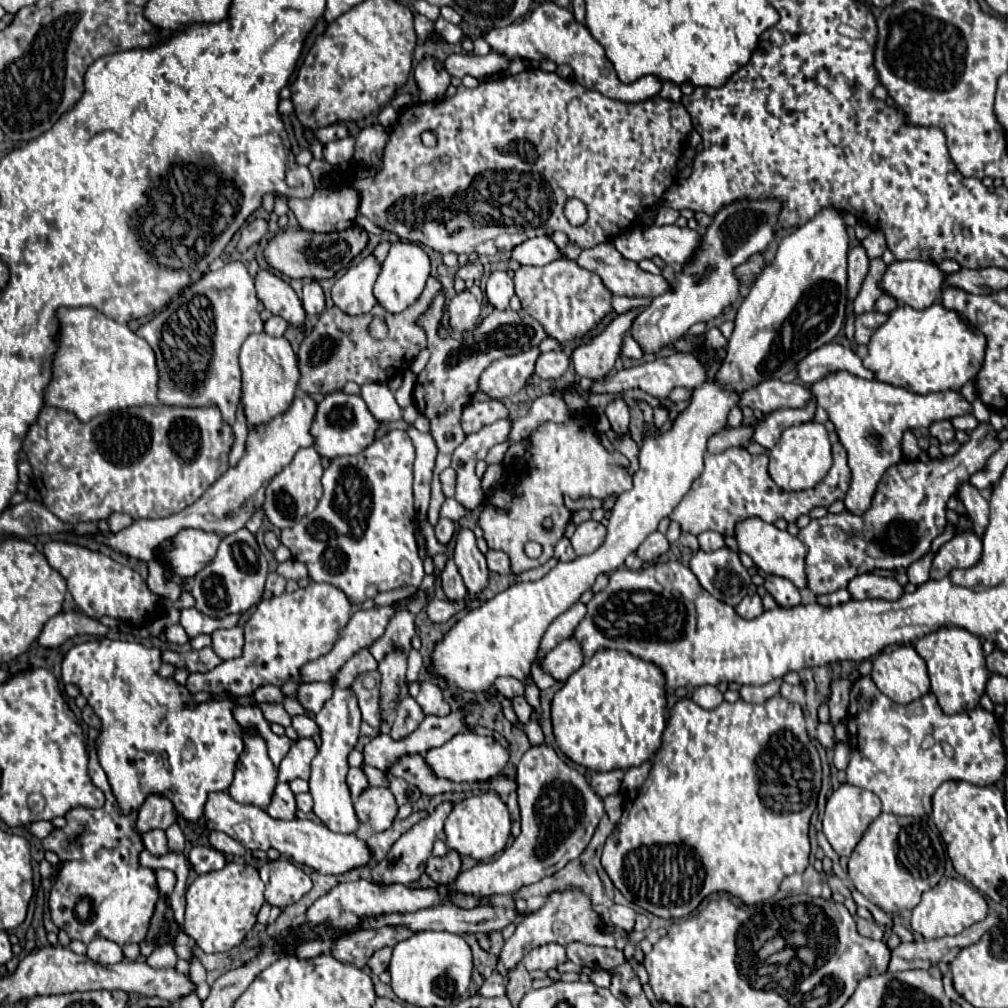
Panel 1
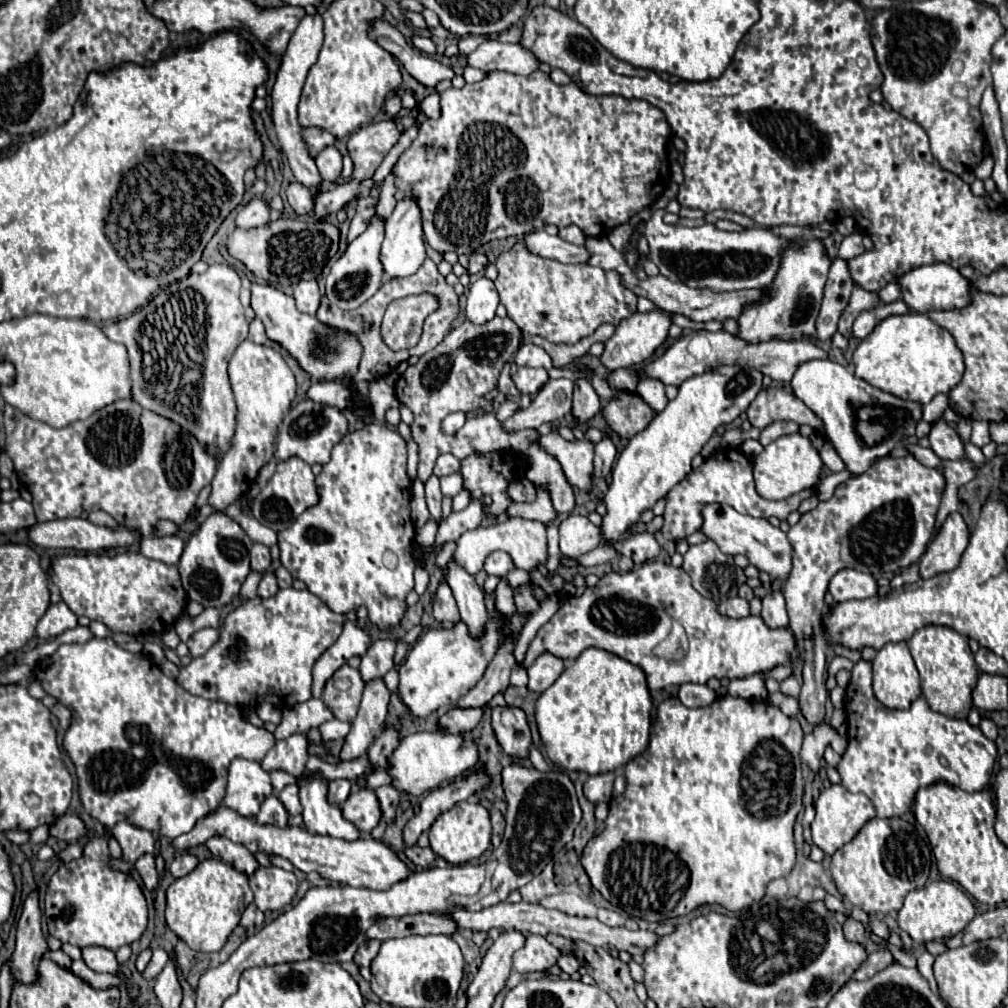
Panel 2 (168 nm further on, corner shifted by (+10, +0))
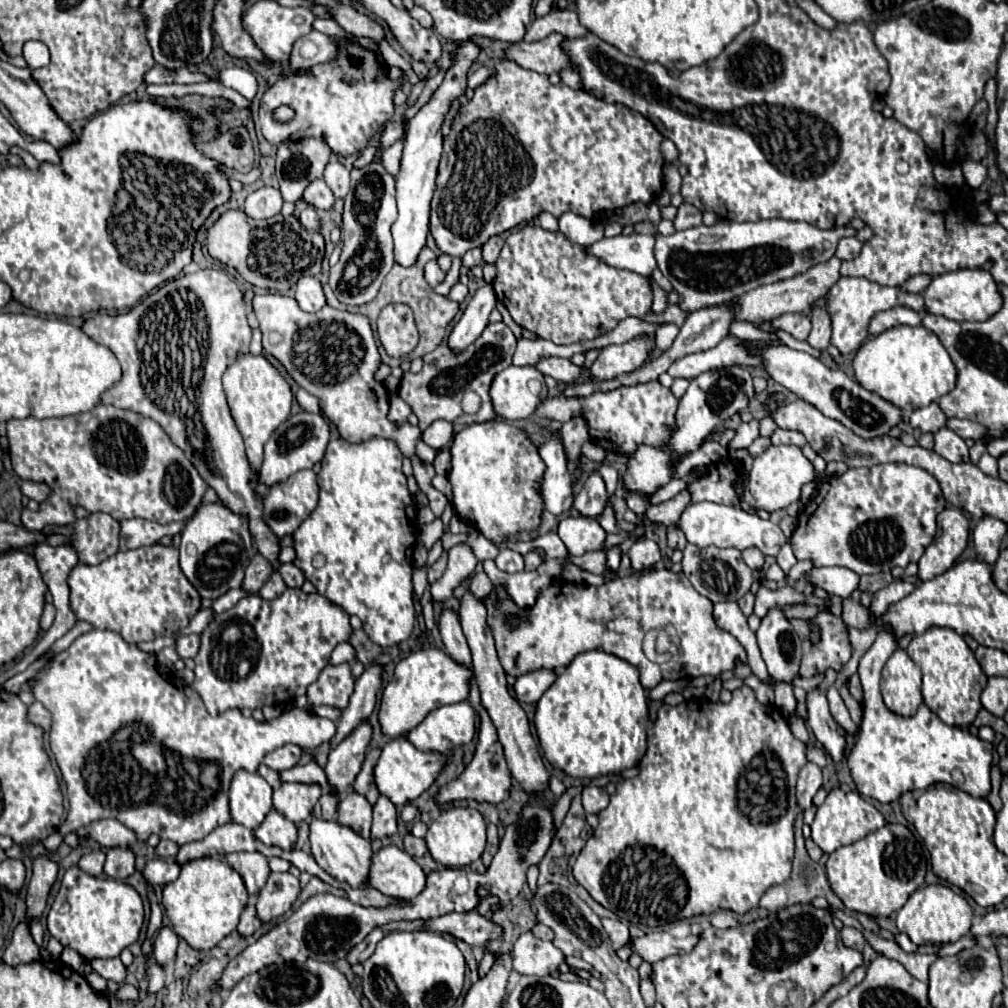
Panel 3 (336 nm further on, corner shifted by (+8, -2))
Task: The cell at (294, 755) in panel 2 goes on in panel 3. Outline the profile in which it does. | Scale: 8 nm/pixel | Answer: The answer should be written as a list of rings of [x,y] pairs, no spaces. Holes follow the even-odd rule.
[[[284,745],[272,753],[268,753],[264,757],[264,765],[268,765],[270,769],[274,771],[284,771],[284,769],[292,769],[294,765],[298,765],[300,761],[300,755],[302,755],[302,749],[298,745]]]

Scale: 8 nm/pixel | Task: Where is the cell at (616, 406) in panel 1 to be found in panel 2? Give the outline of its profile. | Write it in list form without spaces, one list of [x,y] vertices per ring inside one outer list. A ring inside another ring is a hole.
[[[608,435],[600,443],[596,443],[594,451],[594,477],[606,477],[612,471],[612,463],[616,457],[616,447]]]

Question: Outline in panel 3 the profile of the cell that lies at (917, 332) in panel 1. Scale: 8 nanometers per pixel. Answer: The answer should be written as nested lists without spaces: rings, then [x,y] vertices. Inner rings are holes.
[[[898,325],[886,329],[874,339],[864,341],[852,361],[852,367],[856,381],[862,387],[878,393],[882,399],[894,403],[904,413],[938,401],[956,387],[958,379],[956,365],[952,365],[948,351],[930,329],[924,329],[924,325]]]

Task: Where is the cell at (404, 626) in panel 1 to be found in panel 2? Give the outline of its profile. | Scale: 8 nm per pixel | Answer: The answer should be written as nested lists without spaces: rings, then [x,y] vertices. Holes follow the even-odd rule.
[[[380,639],[380,641],[372,643],[372,647],[362,657],[362,665],[360,665],[360,675],[362,675],[364,683],[380,679],[386,671],[390,671],[394,667],[394,663],[392,663],[394,647],[396,647],[396,643],[388,641],[388,639]]]

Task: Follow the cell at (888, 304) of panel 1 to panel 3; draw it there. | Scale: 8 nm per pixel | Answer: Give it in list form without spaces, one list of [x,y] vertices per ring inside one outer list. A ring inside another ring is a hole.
[[[916,275],[916,277],[910,277],[908,281],[904,281],[900,285],[900,289],[906,293],[922,293],[928,287],[928,283],[930,283],[928,275]]]

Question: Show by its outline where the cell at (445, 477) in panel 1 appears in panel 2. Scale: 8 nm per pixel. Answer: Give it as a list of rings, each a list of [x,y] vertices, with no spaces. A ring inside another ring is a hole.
[[[450,453],[440,455],[440,457],[436,459],[436,465],[434,465],[434,475],[446,477],[446,475],[458,473],[458,463],[460,463],[460,459],[456,459],[456,457],[450,455]]]

